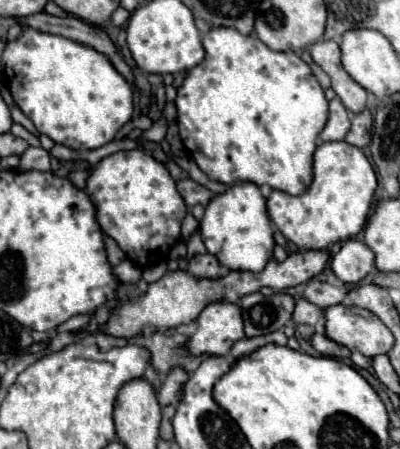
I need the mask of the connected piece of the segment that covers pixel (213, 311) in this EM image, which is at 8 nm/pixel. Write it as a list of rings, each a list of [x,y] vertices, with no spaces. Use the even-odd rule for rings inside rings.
[[[212,302],[198,316],[198,328],[190,336],[190,354],[216,354],[230,352],[236,340],[244,338],[242,308],[232,302]]]

